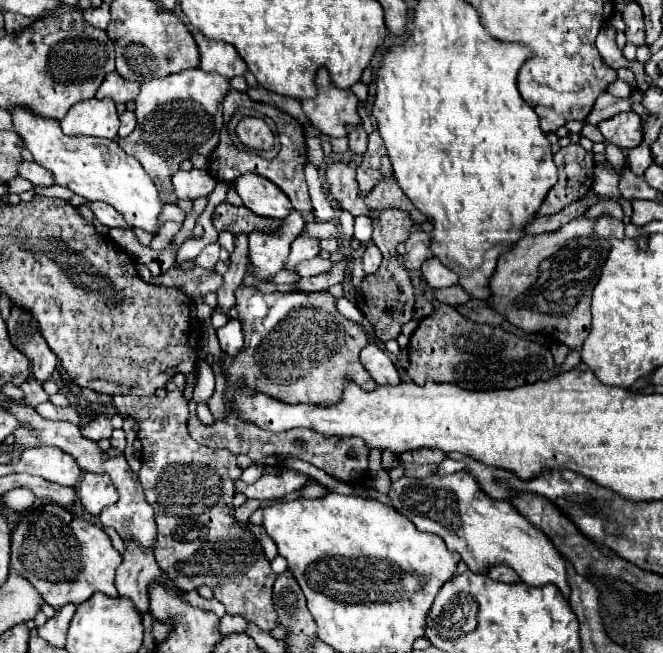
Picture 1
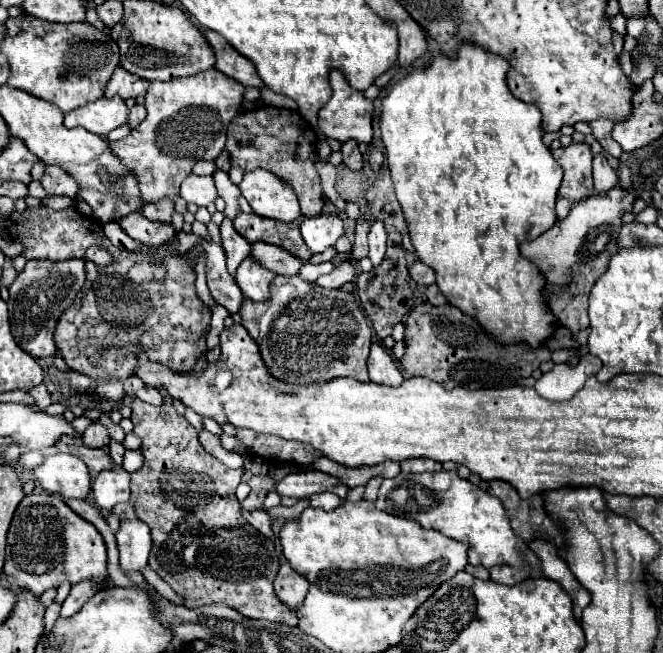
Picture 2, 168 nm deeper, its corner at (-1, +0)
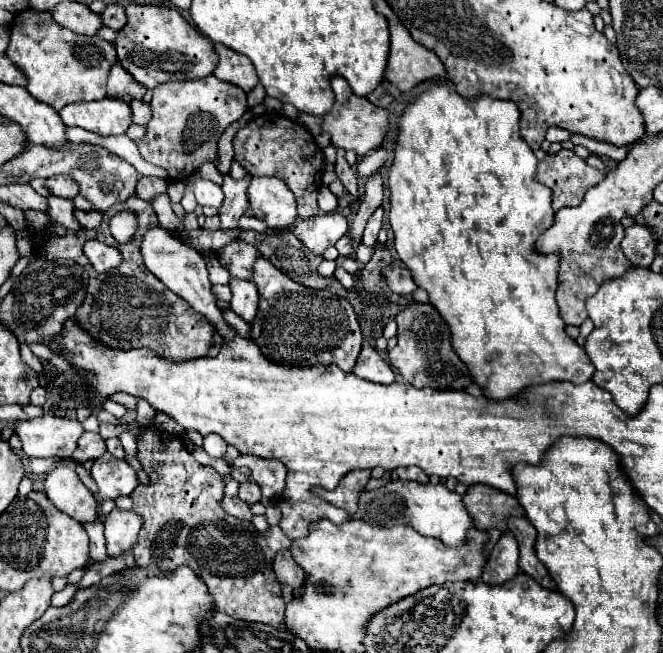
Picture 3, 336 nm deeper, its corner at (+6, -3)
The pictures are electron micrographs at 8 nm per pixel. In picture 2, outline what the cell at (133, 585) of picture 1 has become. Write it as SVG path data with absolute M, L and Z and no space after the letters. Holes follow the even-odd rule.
M125 519L117 531L117 547L119 547L119 565L125 573L143 571L147 567L147 559L153 547L149 527L139 519Z

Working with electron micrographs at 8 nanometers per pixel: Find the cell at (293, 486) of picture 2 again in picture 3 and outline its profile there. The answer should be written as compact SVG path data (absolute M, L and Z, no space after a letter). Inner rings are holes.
M352 470L348 472L336 490L328 492L328 490L320 490L320 496L334 504L336 508L344 508L346 512L354 514L358 510L358 494L360 490L368 484L370 480L370 470Z

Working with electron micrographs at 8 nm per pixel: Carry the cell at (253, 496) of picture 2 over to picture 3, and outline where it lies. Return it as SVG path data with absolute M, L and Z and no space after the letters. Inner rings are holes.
M242 482L240 484L240 490L238 490L238 496L248 502L248 504L256 504L262 500L262 494L260 494L260 486L256 482Z

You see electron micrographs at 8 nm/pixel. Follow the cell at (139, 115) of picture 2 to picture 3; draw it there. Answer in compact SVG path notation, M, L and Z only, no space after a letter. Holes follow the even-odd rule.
M132 100L130 102L132 106L132 118L134 118L134 124L148 124L148 120L152 118L152 108L148 102L144 100Z

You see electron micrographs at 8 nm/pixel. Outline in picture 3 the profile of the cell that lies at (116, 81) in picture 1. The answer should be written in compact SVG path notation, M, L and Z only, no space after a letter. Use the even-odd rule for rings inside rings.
M114 64L108 76L108 94L120 94L120 96L130 96L130 98L144 98L146 88L142 84L138 84L130 72L124 72L124 68L120 64Z

